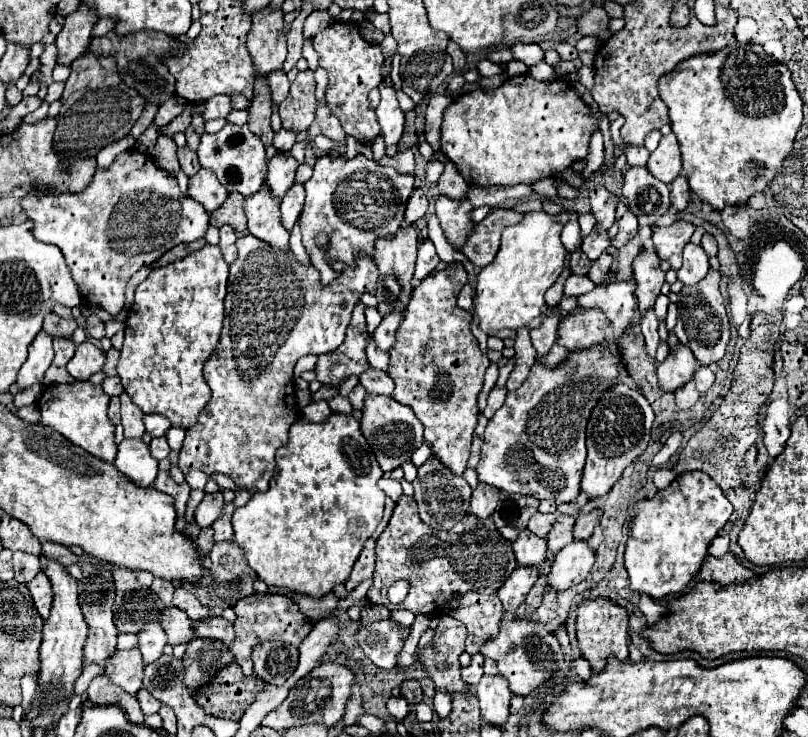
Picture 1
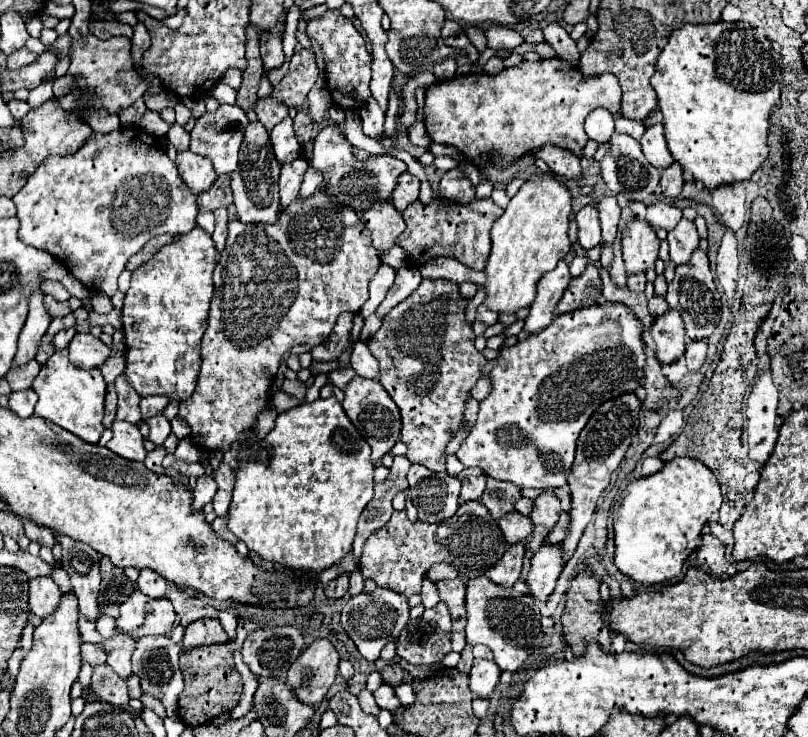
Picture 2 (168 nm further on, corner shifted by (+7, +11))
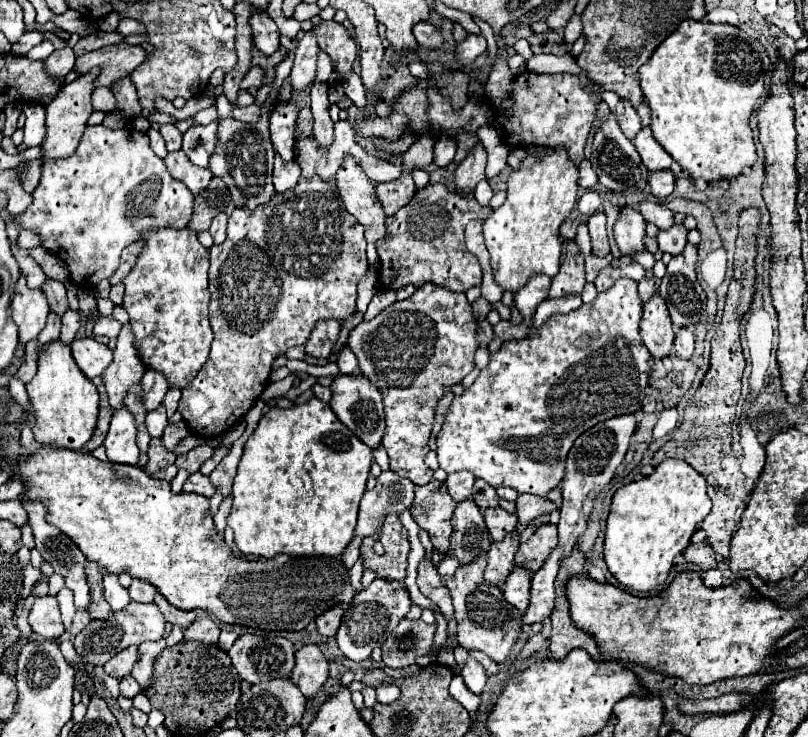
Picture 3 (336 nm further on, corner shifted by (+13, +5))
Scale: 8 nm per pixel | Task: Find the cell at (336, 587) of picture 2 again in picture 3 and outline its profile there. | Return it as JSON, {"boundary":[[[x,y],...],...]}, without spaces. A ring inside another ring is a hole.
{"boundary":[[[330,607],[326,613],[316,617],[316,627],[322,635],[334,637],[338,627],[340,627],[340,619],[342,619],[342,609],[340,607]]]}

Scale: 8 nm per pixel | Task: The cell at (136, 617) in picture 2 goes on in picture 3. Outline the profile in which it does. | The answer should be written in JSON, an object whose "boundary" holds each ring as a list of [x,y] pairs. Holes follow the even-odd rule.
{"boundary":[[[104,573],[104,597],[110,603],[110,607],[112,607],[114,613],[126,609],[126,605],[130,603],[130,595],[118,583],[118,575],[110,575],[110,573]]]}

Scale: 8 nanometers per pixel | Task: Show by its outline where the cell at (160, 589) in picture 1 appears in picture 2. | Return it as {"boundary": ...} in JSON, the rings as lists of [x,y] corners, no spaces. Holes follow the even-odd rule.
{"boundary":[[[142,569],[136,583],[138,583],[138,589],[148,597],[164,597],[166,585],[168,585],[166,579],[152,569]]]}

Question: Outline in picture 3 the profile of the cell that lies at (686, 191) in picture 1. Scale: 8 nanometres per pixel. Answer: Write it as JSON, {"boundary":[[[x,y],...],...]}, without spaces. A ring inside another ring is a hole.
{"boundary":[[[670,169],[666,171],[656,171],[656,173],[650,173],[650,179],[648,179],[650,187],[652,187],[652,195],[658,199],[658,201],[666,201],[672,191],[674,191],[674,173]]]}

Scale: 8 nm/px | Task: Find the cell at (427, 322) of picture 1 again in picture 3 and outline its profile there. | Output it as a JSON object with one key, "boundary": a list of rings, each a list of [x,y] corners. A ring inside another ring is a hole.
{"boundary":[[[424,283],[414,291],[410,299],[396,301],[374,319],[362,321],[350,331],[348,347],[360,363],[360,371],[378,387],[384,397],[386,409],[386,435],[382,447],[388,451],[390,469],[402,477],[408,477],[412,483],[426,485],[432,481],[434,471],[424,465],[424,457],[430,451],[428,439],[432,435],[436,405],[456,383],[460,383],[474,369],[474,351],[476,343],[476,319],[472,315],[471,304],[464,293],[454,293],[434,283]]]}

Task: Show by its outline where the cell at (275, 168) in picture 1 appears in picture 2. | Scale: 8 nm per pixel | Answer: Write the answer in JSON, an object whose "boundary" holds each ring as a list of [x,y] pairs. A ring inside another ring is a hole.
{"boundary":[[[286,117],[282,123],[278,123],[270,131],[270,139],[272,139],[276,159],[280,163],[290,163],[290,161],[294,161],[296,157],[302,155],[302,145],[300,145],[300,151],[298,151],[298,141],[296,141],[290,117]]]}

